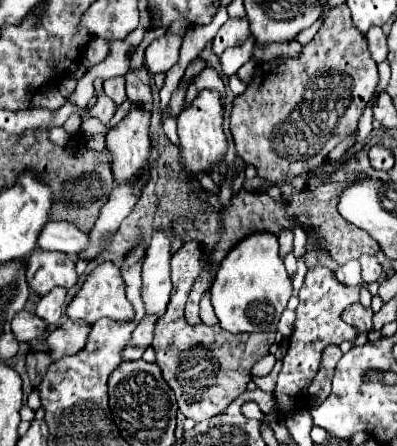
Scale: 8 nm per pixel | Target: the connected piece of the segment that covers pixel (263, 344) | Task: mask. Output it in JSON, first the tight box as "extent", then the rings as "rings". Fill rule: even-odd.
{"extent":[152,243,274,421],"rings":[[[186,243],[186,247],[180,247],[170,265],[172,297],[166,315],[156,323],[152,347],[156,351],[156,363],[160,365],[166,383],[176,393],[180,411],[194,421],[206,421],[222,413],[240,393],[246,391],[246,385],[252,379],[250,369],[256,361],[268,355],[268,349],[274,343],[274,333],[230,335],[220,325],[208,327],[200,323],[190,327],[184,319],[184,305],[192,283],[200,275],[198,243]]]}

